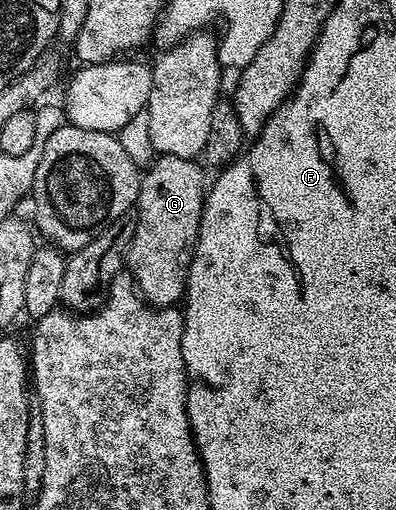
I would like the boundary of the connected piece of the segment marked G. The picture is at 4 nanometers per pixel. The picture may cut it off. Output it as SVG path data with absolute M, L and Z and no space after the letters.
M158 155L153 163L144 169L141 188L137 191L135 205L137 225L129 243L127 270L133 276L133 281L137 283L137 291L141 293L145 303L154 308L174 307L185 295L185 279L189 277L193 248L197 244L201 215L207 195L206 169L197 163L196 159Z

